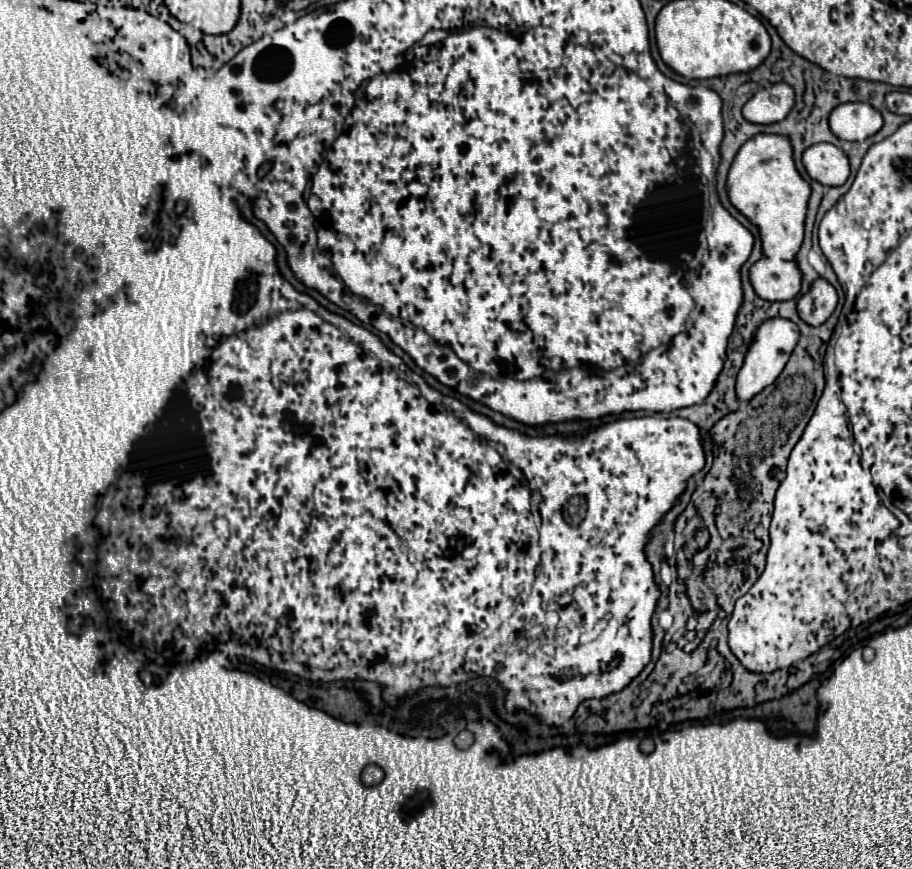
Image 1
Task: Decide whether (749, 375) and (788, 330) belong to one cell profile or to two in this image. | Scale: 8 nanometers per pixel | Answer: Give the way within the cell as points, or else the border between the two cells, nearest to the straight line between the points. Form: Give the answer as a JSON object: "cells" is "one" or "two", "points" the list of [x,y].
{"cells":"one","points":[[756,363]]}

